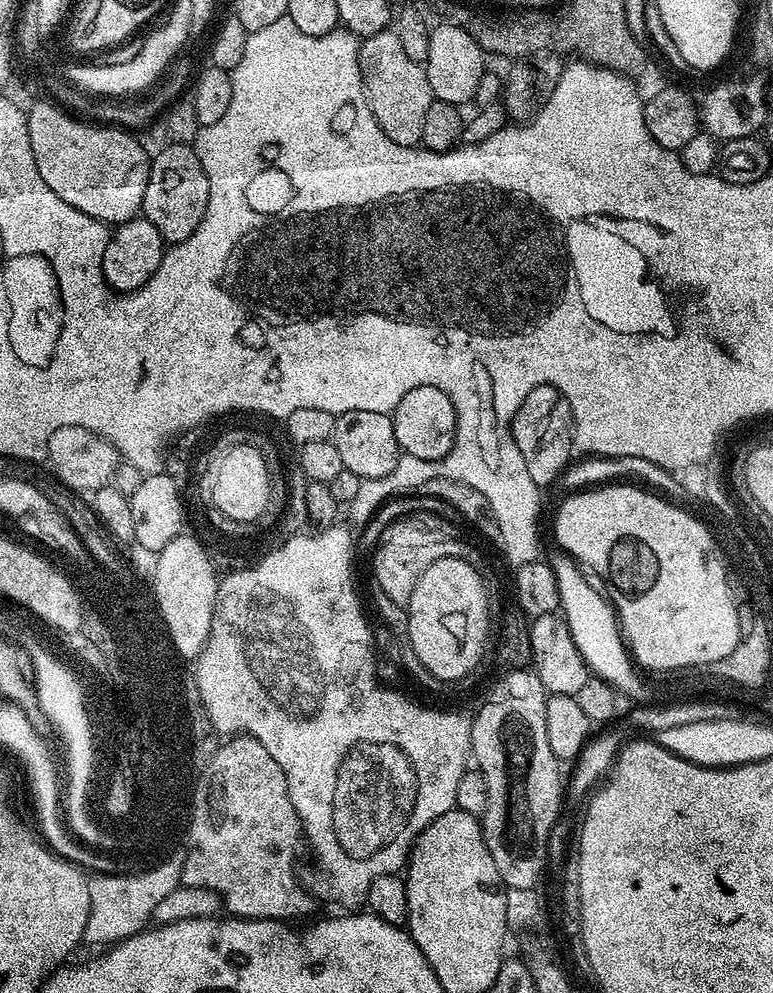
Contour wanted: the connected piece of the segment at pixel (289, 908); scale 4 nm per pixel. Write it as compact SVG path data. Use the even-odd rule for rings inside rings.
M242 740L234 744L228 745L213 760L211 768L198 776L196 787L198 794L195 794L194 810L192 819L187 821L188 832L186 844L189 845L188 852L183 853L184 865L182 866L182 874L180 875L183 887L186 888L205 888L206 890L214 890L220 895L223 907L228 908L233 917L242 920L283 920L285 922L296 922L299 916L308 916L315 910L316 904L312 901L313 893L300 885L300 880L296 877L296 863L300 860L300 851L305 851L306 841L304 839L304 828L300 825L298 814L294 810L294 802L290 802L290 794L286 786L286 774L282 774L282 766L278 766L278 762L274 762L274 758L270 758L268 751L264 752L260 745L252 743L252 741Z

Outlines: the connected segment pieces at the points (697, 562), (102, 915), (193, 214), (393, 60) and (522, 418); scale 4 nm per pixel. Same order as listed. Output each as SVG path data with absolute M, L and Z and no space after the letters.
M628 488L592 492L592 496L580 496L580 500L563 502L559 507L556 512L559 547L589 573L597 572L604 579L607 599L618 617L630 655L641 669L657 668L664 674L669 670L687 670L695 664L705 666L726 658L738 646L736 612L732 612L732 600L728 600L728 588L724 588L724 572L720 572L712 544L708 544L700 524L692 524L688 516L663 508L656 500L640 496L640 492L628 492Z
M147 870L136 872L137 876L132 874L125 875L105 875L103 880L92 880L88 883L90 890L90 916L87 918L86 930L84 931L83 943L94 946L111 946L127 940L129 937L136 935L145 929L146 923L151 919L152 912L158 903L162 902L171 890L179 887L175 880L152 880L152 876Z
M165 143L160 153L151 157L148 166L146 194L142 198L143 219L154 222L154 230L162 234L165 245L186 242L198 222L204 220L206 202L210 202L210 182L206 182L206 170L198 162L195 147L190 144Z
M385 30L360 40L360 73L368 105L386 138L398 142L398 146L417 147L422 141L426 110L430 110L434 99L427 67L406 55L395 30Z
M549 384L534 386L534 390L526 394L522 406L518 406L518 414L514 414L512 437L518 446L518 454L522 454L526 462L530 478L534 478L538 486L552 484L556 479L559 481L565 475L569 467L568 459L571 458L572 452L574 453L572 411L566 398L557 388Z

